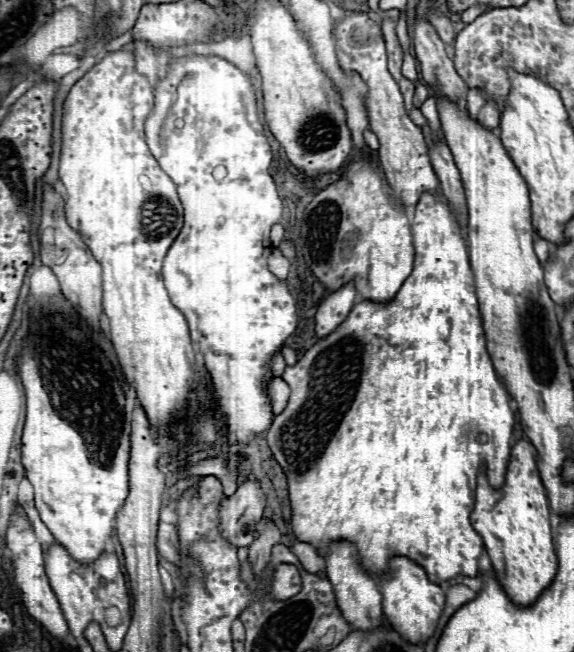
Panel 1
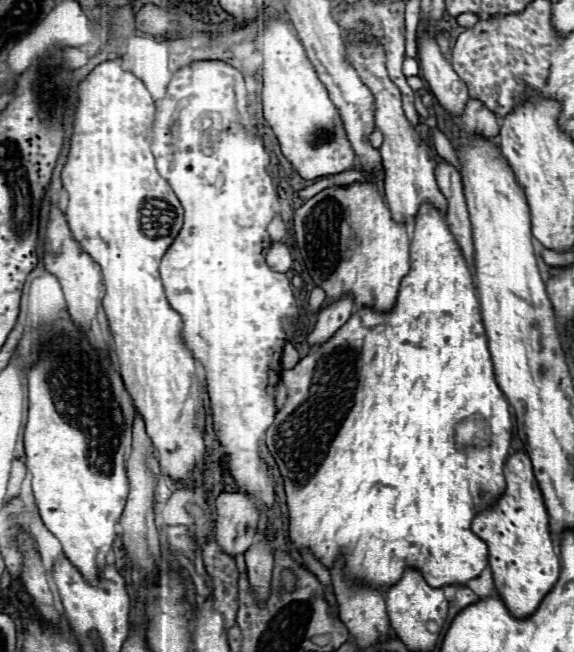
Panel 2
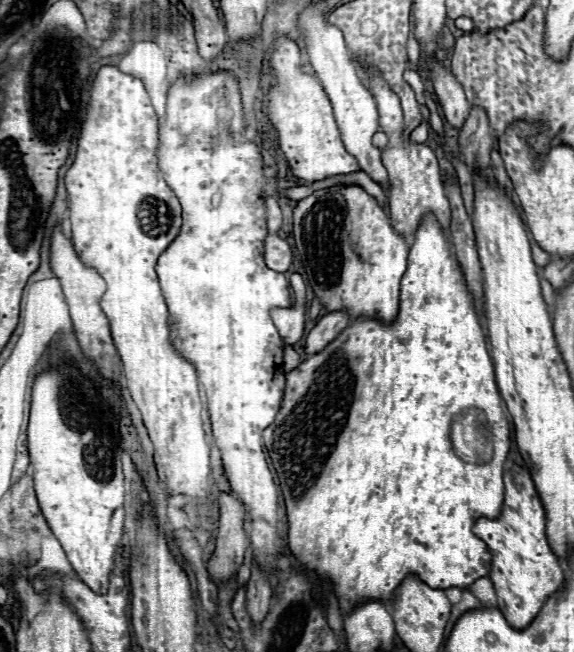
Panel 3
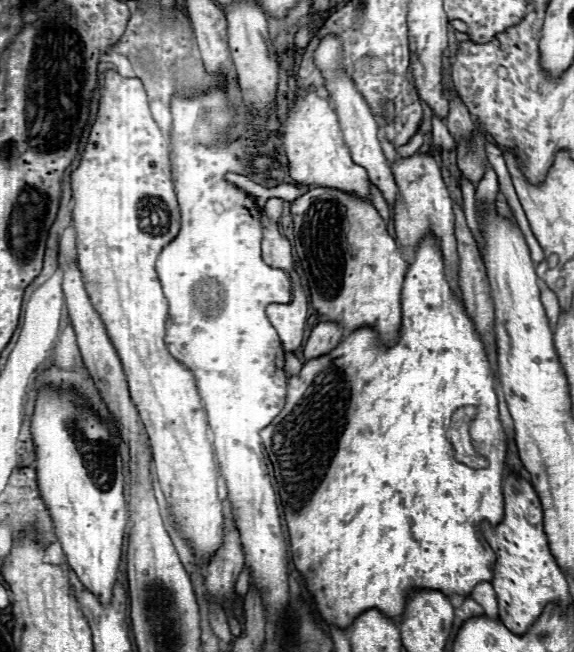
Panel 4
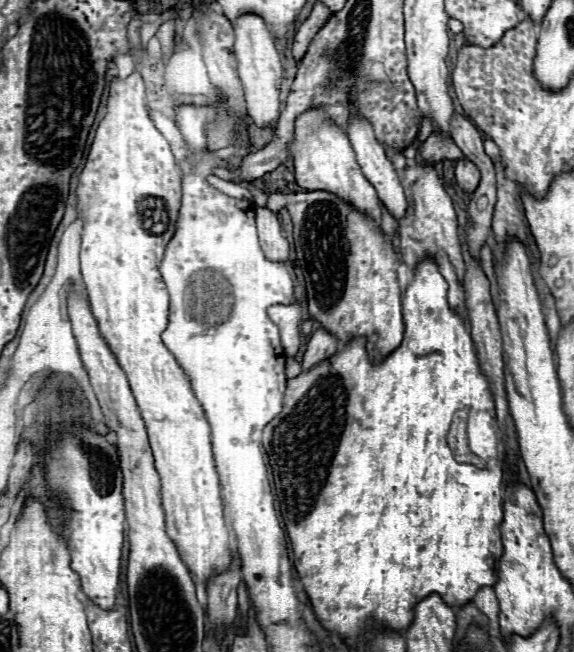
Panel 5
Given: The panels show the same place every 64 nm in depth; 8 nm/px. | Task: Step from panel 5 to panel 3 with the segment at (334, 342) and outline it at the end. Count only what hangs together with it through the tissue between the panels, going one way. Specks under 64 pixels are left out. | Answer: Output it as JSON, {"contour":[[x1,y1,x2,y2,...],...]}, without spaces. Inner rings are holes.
{"contour":[[344,310,324,314,318,320,318,324,310,330,310,334,306,336,306,354,312,356,324,350,348,324,350,324,350,318,348,318,348,312]]}

